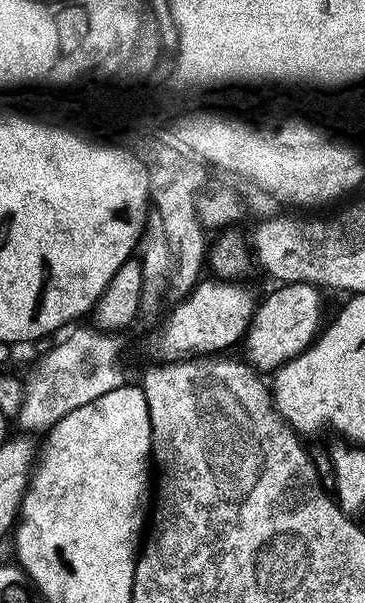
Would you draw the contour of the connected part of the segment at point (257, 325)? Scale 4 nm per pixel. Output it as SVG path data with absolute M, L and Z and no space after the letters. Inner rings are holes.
M280 283L264 300L262 297L258 301L247 335L241 341L241 348L247 351L246 363L256 373L274 373L275 369L300 356L313 343L321 326L322 295L324 293L314 284Z

